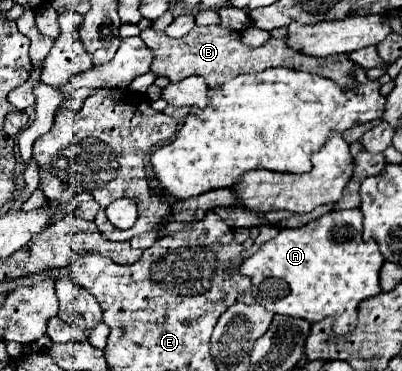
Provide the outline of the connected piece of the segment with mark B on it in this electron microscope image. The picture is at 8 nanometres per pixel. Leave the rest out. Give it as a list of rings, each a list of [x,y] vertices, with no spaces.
[[[195,26],[183,38],[171,38],[161,30],[147,28],[141,32],[141,38],[155,52],[155,60],[151,64],[151,70],[157,76],[167,76],[171,82],[181,82],[187,76],[199,74],[205,78],[209,88],[215,88],[217,84],[223,84],[223,82],[235,78],[237,74],[259,72],[265,68],[281,66],[281,68],[307,70],[311,74],[325,76],[339,86],[355,86],[355,78],[351,74],[353,74],[357,64],[349,58],[349,54],[335,54],[335,56],[325,56],[325,58],[299,54],[291,46],[287,46],[287,38],[269,38],[263,46],[251,48],[241,40],[239,32],[227,30],[223,26]]]

